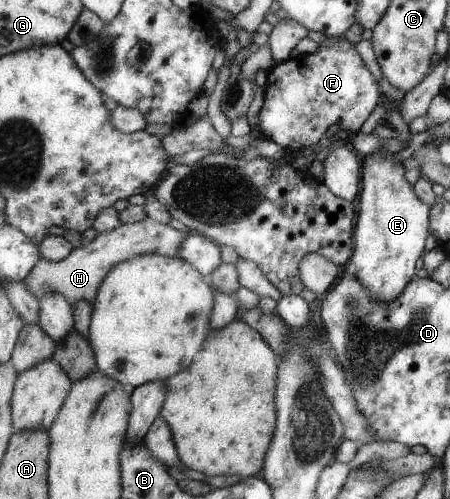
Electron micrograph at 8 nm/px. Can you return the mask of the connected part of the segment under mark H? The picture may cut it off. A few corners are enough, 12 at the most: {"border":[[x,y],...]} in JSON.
{"border":[[150,218],[100,233],[25,280],[40,299],[95,303],[107,275],[140,254],[174,257],[192,231]]}

